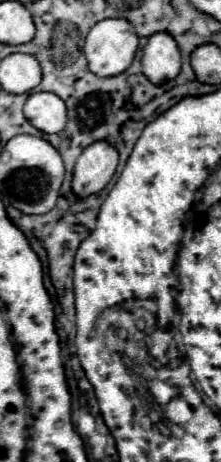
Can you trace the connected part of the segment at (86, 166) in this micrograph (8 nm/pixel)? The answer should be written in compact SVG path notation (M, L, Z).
M97 140L91 148L85 148L77 160L73 174L73 192L77 196L89 196L103 190L113 178L119 164L119 152L107 140Z

